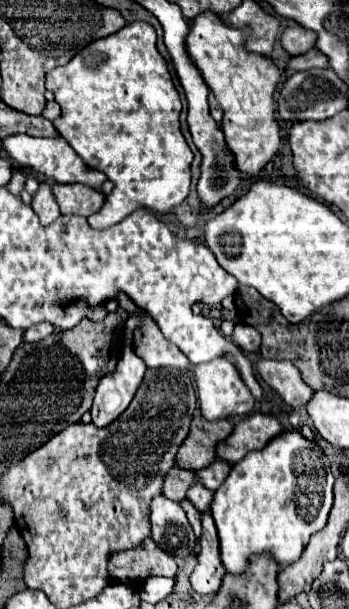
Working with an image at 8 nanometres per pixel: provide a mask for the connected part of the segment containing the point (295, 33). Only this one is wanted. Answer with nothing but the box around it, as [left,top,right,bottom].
[281,25,315,55]

